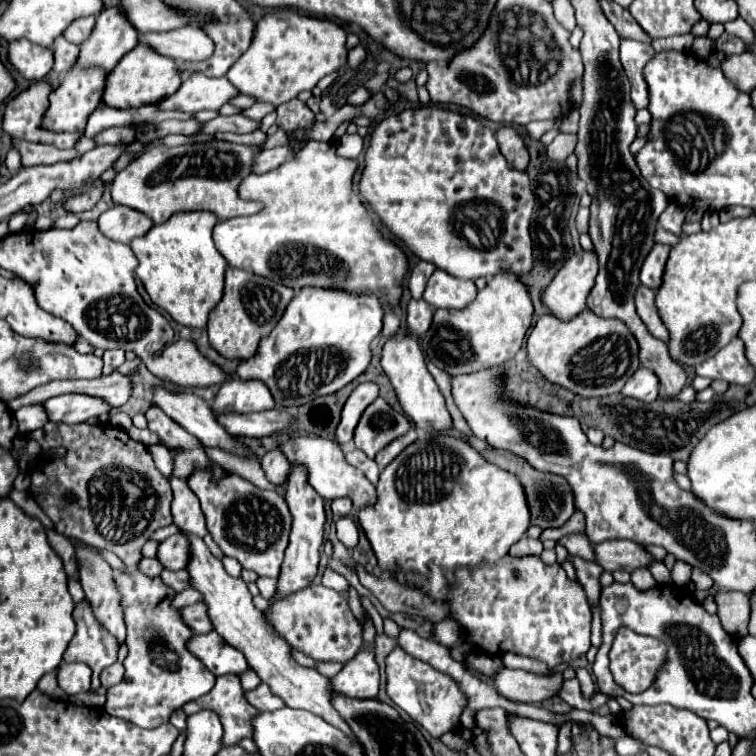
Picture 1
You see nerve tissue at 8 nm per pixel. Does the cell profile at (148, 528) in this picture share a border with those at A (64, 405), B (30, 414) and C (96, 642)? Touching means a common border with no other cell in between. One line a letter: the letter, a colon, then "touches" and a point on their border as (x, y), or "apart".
A: touches (67, 422)
B: touches (37, 429)
C: apart

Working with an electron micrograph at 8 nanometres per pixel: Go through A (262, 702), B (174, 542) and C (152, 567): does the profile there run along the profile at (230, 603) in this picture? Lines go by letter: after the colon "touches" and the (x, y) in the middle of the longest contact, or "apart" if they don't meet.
A: touches (273, 692)
B: touches (190, 553)
C: apart

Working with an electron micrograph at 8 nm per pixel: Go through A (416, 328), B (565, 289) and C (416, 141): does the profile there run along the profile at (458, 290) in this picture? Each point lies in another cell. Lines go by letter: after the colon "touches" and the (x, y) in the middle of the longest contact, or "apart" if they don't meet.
A: touches (428, 303)
B: apart
C: touches (454, 275)

